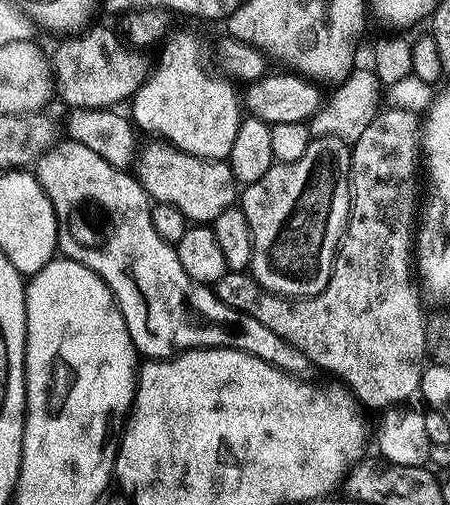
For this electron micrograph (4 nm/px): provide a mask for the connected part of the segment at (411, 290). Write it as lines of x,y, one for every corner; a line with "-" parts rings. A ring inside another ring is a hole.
389,108
379,110
368,129
362,131
360,139
348,151
350,216
346,218
342,242
338,245
338,254
334,256
334,268
326,288
318,295
293,299
265,291
253,274
246,271
227,271
218,283
213,284
212,290
224,305
244,315
251,315
260,321
260,325
266,325
272,333
305,353
315,368
323,367
336,378
343,379
359,404
394,409
402,405
398,403
419,394
424,360
427,358
424,308
418,300
418,291
414,288
415,276
412,274
416,220
420,215
418,171
420,175
424,123
416,112

